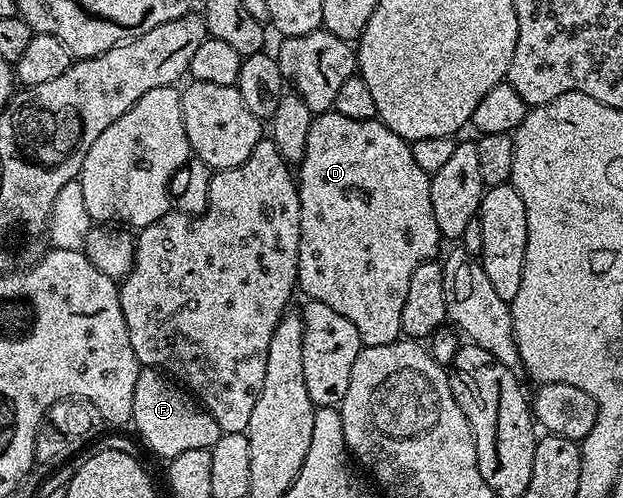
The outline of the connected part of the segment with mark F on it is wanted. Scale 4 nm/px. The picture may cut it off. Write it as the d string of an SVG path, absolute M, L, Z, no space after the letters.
M157 369L139 370L136 394L132 397L132 413L132 427L138 430L139 437L156 454L163 455L163 460L166 461L174 459L180 453L188 453L188 449L214 447L218 438L224 434L201 403Z

